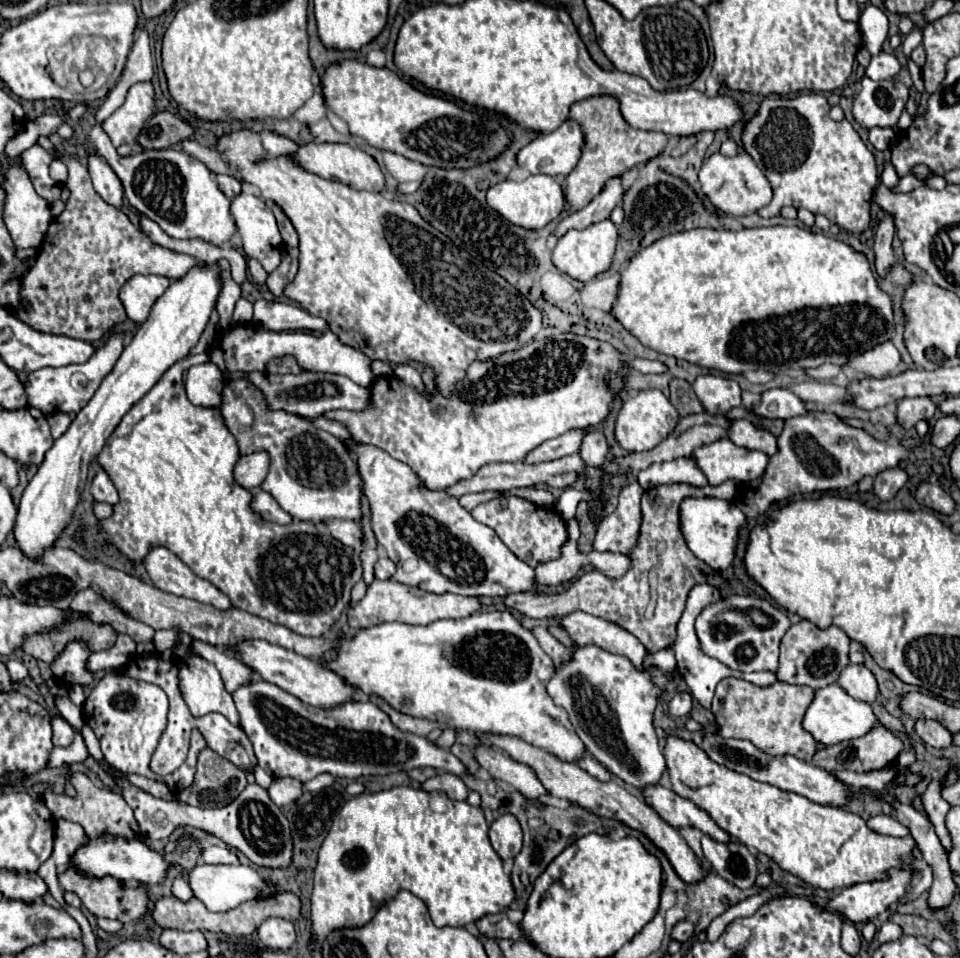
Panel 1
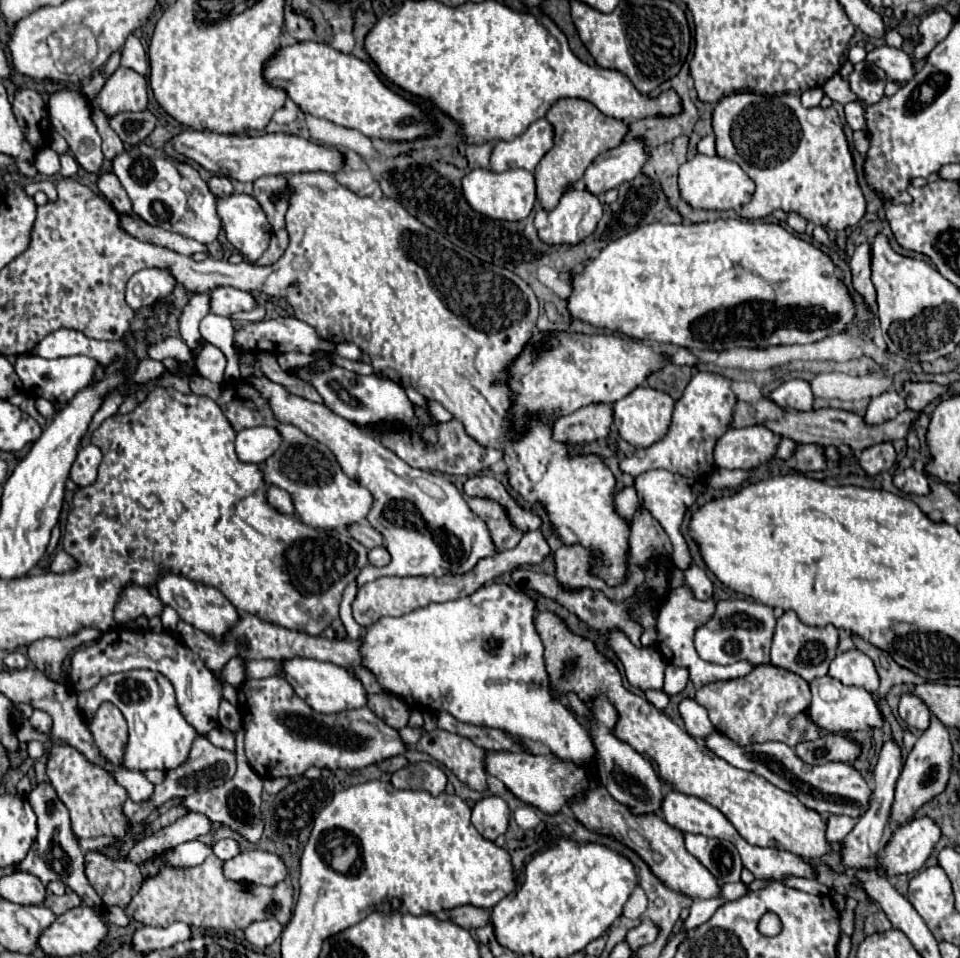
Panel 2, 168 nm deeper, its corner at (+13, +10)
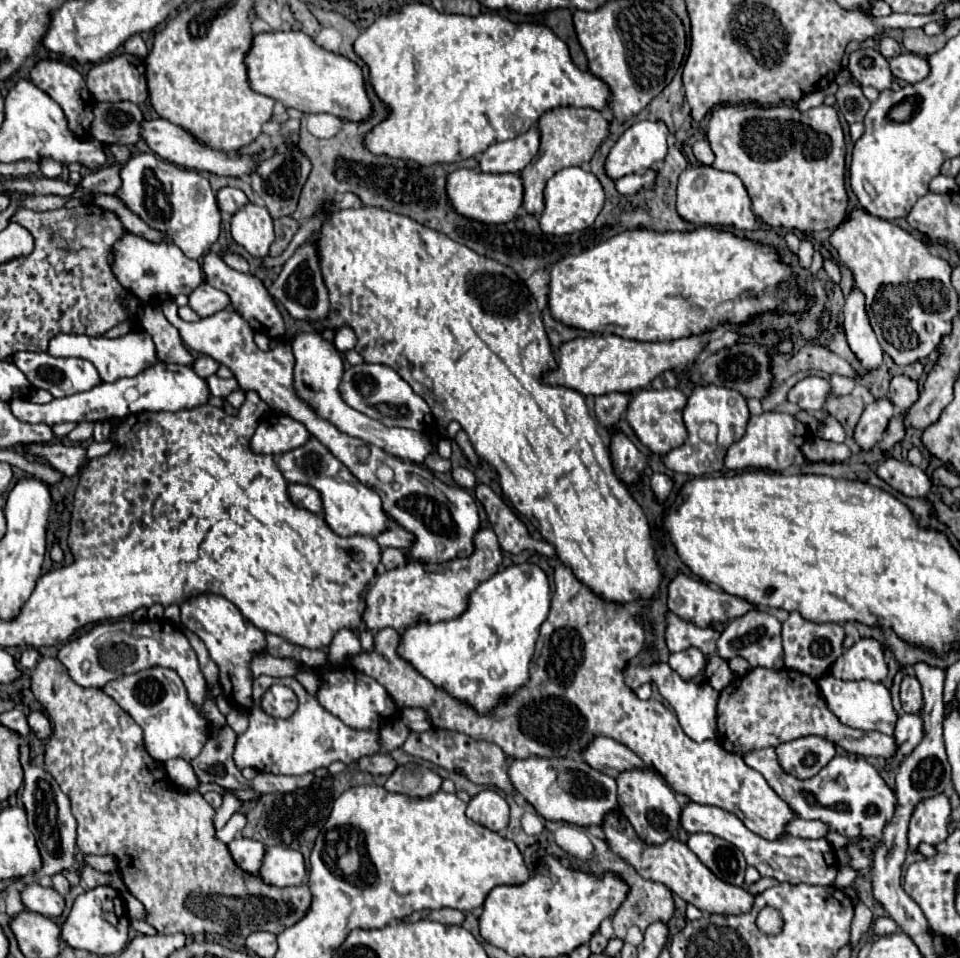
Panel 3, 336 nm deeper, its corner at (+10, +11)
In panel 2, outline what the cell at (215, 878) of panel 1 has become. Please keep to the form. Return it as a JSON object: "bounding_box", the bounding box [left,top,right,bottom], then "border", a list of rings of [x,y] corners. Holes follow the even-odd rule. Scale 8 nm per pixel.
{"bounding_box":[225,850,287,886],"border":[[[249,850],[225,862],[225,876],[235,882],[251,882],[275,886],[287,876],[287,866],[281,856],[265,850]]]}

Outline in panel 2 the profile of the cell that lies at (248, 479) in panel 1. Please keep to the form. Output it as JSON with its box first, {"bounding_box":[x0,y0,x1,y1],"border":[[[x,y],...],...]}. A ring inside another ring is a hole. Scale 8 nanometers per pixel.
{"bounding_box":[235,426,283,464],"border":[[[257,426],[257,428],[241,430],[237,434],[235,448],[237,448],[237,456],[243,462],[263,464],[281,446],[281,442],[283,442],[283,438],[277,428]]]}

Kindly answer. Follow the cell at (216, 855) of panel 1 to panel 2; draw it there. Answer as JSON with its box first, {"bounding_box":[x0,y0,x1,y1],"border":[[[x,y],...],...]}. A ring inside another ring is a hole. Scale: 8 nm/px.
{"bounding_box":[213,838,241,860],"border":[[[233,838],[217,840],[217,842],[213,844],[213,850],[215,850],[215,856],[221,858],[221,860],[231,860],[231,858],[235,858],[237,854],[241,854],[241,848],[239,848],[239,844],[237,844]]]}

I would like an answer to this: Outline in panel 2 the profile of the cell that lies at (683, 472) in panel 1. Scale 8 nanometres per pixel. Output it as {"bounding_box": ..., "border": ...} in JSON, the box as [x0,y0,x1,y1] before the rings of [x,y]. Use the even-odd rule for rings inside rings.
{"bounding_box":[619,372,737,478],"border":[[[697,372],[687,384],[683,396],[675,404],[675,412],[673,412],[673,420],[667,436],[649,448],[635,450],[631,458],[625,458],[619,462],[619,468],[631,476],[639,476],[655,468],[683,474],[687,478],[709,476],[715,470],[713,446],[731,428],[735,402],[737,398],[731,392],[731,380],[711,372]]]}

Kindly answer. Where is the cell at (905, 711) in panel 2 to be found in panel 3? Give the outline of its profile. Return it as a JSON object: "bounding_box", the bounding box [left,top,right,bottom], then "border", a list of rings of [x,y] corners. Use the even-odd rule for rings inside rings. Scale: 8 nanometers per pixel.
{"bounding_box":[900,673,922,715],"border":[[[914,673],[904,675],[902,685],[900,685],[900,701],[906,713],[918,715],[918,711],[922,711],[922,691],[920,691],[920,683],[914,677]]]}

